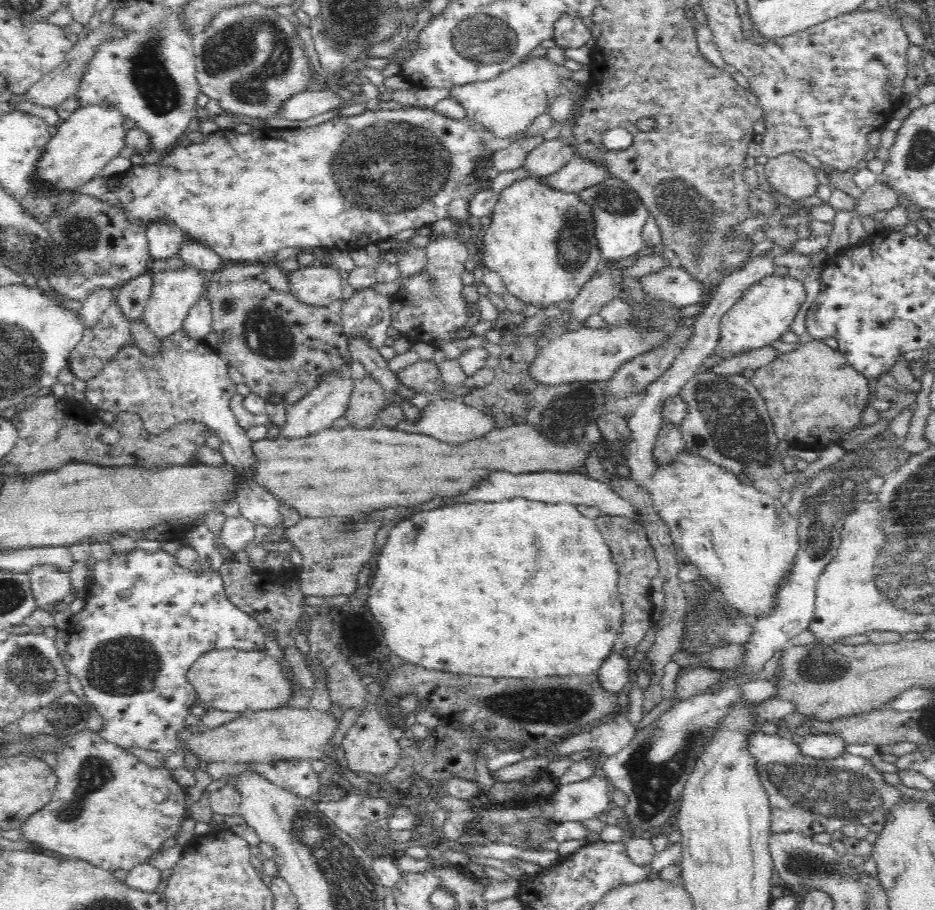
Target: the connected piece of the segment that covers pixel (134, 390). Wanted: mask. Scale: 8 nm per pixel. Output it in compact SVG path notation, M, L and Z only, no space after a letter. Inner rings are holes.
M178 330L176 334L162 340L162 354L158 356L145 356L143 352L133 343L122 348L112 362L96 375L96 378L88 380L84 390L86 400L92 405L94 410L109 411L114 415L122 412L136 412L139 418L143 420L143 427L149 435L158 435L172 428L178 422L202 422L209 428L215 428L217 437L221 440L220 452L225 462L234 468L236 472L236 491L237 501L240 503L240 512L244 518L247 518L255 527L255 540L252 540L246 548L252 562L268 562L269 565L275 562L272 554L265 546L265 537L270 534L272 528L276 525L282 525L282 515L279 512L279 501L272 496L272 493L264 485L256 482L256 468L258 468L258 458L254 456L252 450L252 440L247 436L246 430L241 428L230 409L230 399L236 392L236 384L232 382L228 375L228 361L219 352L216 351L211 340L190 340L183 330Z

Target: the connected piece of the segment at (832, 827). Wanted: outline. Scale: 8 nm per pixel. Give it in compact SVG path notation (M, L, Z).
M755 731L750 736L750 751L758 759L760 779L766 787L772 805L772 833L794 831L814 836L820 832L830 834L850 823L860 823L878 834L883 829L889 808L904 797L894 785L885 781L883 772L876 769L870 759L862 756L844 752L838 758L814 758L812 755L802 753L800 739L783 737L779 734L765 734L761 731Z

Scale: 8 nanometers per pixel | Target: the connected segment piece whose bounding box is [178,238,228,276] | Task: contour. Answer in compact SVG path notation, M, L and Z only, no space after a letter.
M187 238L182 244L182 250L180 250L178 257L183 259L191 268L196 268L208 276L222 270L228 263L227 260L213 250Z

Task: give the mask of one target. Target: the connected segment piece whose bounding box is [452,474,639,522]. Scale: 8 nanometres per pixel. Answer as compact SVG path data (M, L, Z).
M496 474L488 486L480 486L480 490L472 490L472 494L464 494L464 498L452 498L454 504L460 502L502 502L502 500L514 500L514 498L526 498L526 500L536 500L536 502L546 502L546 504L556 504L556 502L568 502L571 505L592 505L600 507L607 517L628 517L639 522L639 516L634 512L628 500L624 500L610 485L605 484L580 474L572 476L560 476L560 474L522 474L520 478L512 474Z

